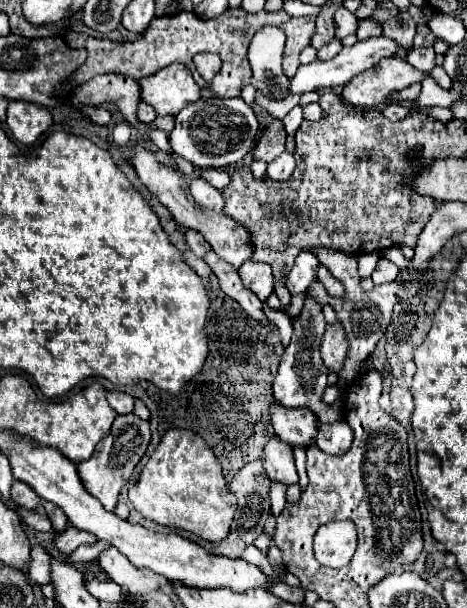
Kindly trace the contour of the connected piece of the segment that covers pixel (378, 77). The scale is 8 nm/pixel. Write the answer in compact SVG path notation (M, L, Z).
M387 57L387 59L383 59L383 61L377 65L377 69L371 69L371 71L367 71L367 73L363 73L363 75L355 75L355 77L343 87L343 99L345 99L347 103L355 105L355 107L375 109L379 103L385 103L393 93L397 93L397 91L401 91L401 89L413 85L413 83L421 83L425 77L433 77L435 83L437 83L439 87L443 87L443 89L449 89L449 87L451 87L451 79L447 77L445 69L439 67L439 65L425 73L425 71L415 69L413 65L409 65L409 63L407 63L405 59L401 59L401 57Z

